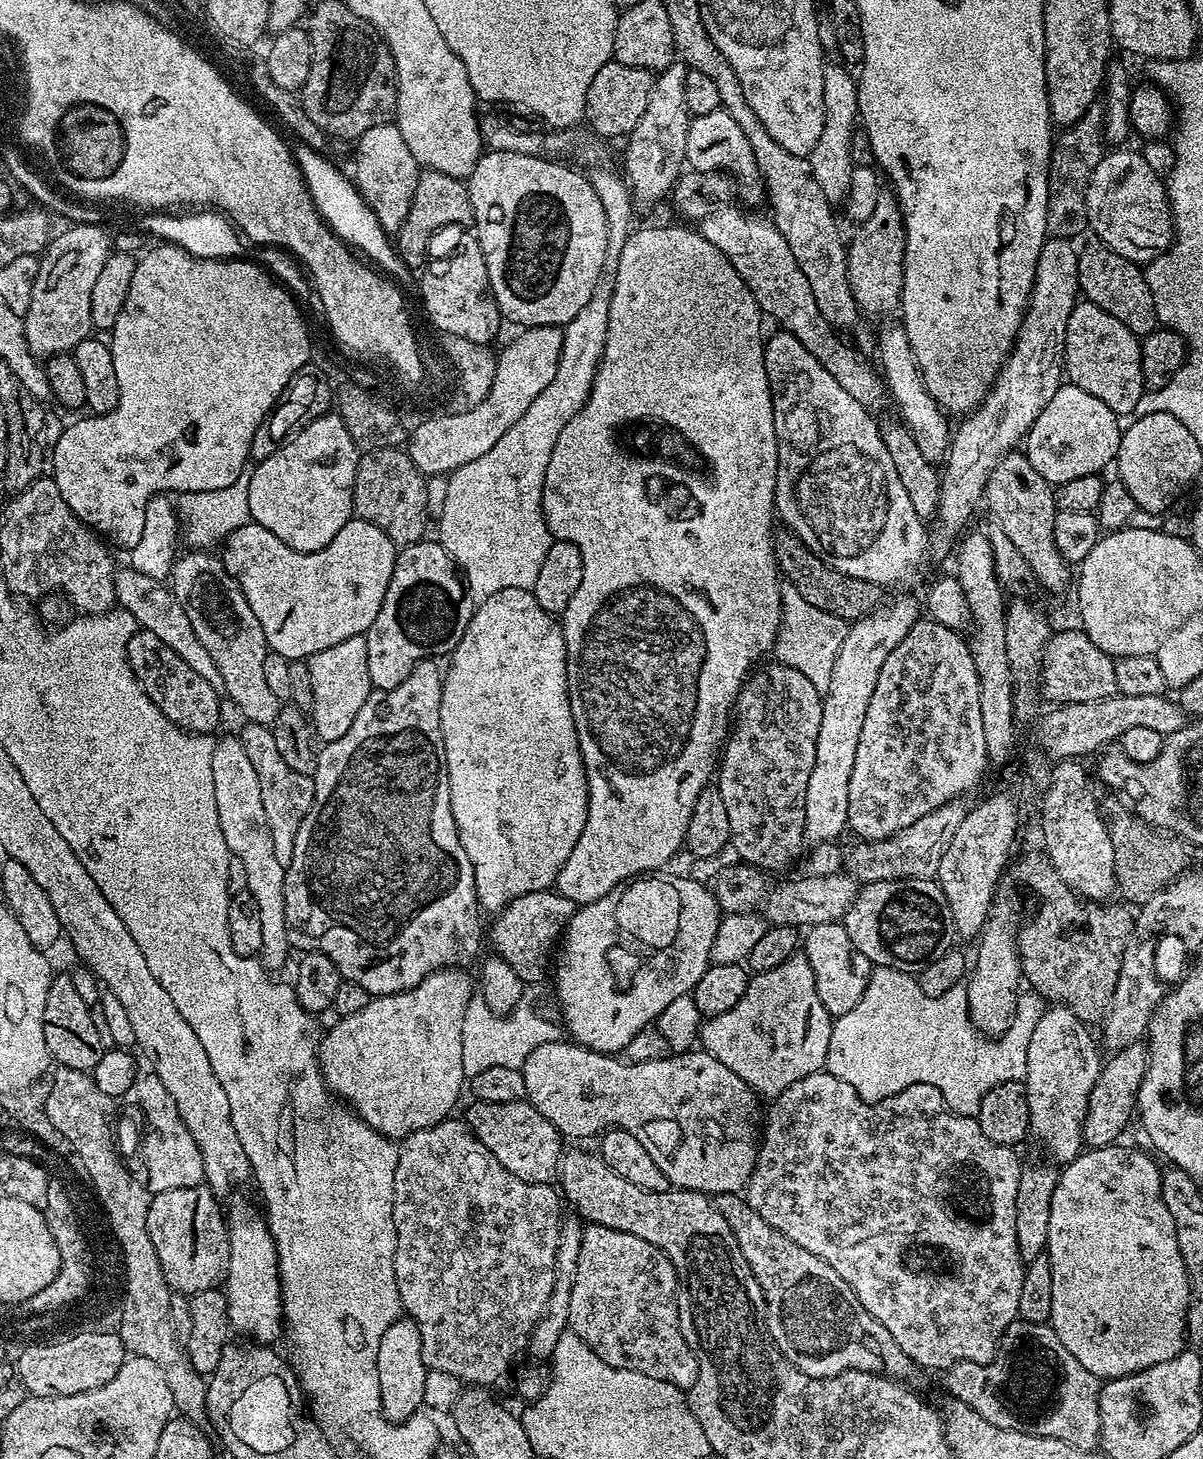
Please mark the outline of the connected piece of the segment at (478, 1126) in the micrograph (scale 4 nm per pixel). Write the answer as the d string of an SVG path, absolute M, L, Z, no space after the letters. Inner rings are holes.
M473 1099L471 1103L466 1115L468 1131L474 1133L478 1142L482 1142L482 1146L486 1146L486 1150L490 1150L490 1154L494 1154L494 1158L514 1174L514 1178L522 1178L522 1182L531 1184L552 1184L557 1179L562 1137L554 1125L538 1114L533 1104L529 1104L527 1099L505 1104Z

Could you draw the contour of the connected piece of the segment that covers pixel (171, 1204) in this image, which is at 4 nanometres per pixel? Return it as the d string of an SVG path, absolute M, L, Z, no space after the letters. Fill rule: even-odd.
M207 1183L190 1186L182 1190L166 1190L155 1193L148 1201L148 1229L150 1242L158 1254L162 1274L173 1292L191 1298L196 1292L220 1288L227 1281L230 1270L230 1242L225 1209L220 1209L221 1201Z

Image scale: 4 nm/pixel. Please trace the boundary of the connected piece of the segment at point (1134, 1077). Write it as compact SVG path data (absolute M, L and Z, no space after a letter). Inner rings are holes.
M1137 1042L1113 1051L1112 1056L1103 1061L1100 1077L1090 1092L1090 1102L1086 1106L1084 1119L1083 1143L1088 1148L1105 1148L1107 1144L1117 1143L1121 1139L1124 1127L1133 1123L1136 1112L1138 1090L1142 1086L1142 1078L1146 1074L1148 1053L1143 1043Z

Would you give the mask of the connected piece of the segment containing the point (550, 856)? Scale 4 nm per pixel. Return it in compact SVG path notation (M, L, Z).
M529 589L498 590L498 594L490 594L490 598L479 601L473 607L470 626L466 626L466 634L462 634L462 642L458 642L448 662L448 668L446 664L446 671L443 673L444 689L440 707L440 729L444 739L444 760L448 763L450 806L454 814L458 838L462 842L462 850L466 850L466 858L470 858L470 866L474 866L476 900L485 913L498 914L509 902L522 894L551 889L555 885L562 866L566 866L566 858L570 858L570 850L574 850L586 826L588 779L584 773L584 763L578 746L574 718L570 710L568 683L566 682L564 630L561 621L553 613L542 610L542 606L538 606L534 594Z

